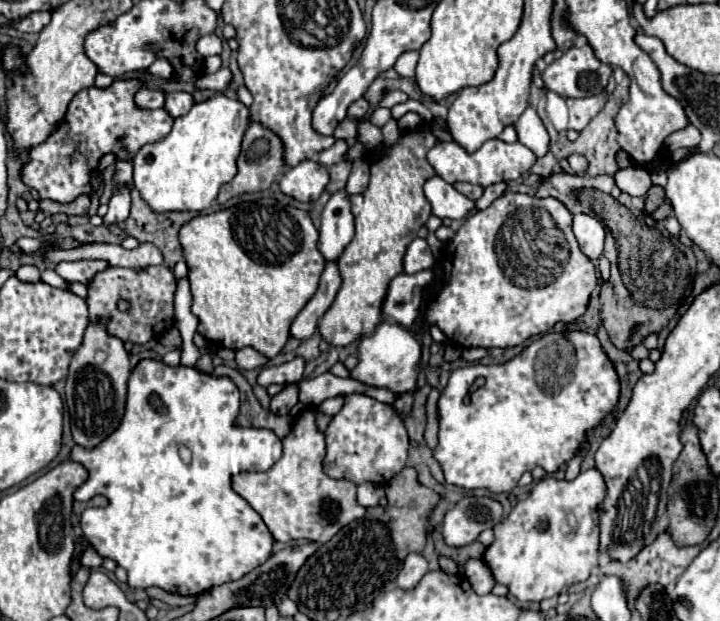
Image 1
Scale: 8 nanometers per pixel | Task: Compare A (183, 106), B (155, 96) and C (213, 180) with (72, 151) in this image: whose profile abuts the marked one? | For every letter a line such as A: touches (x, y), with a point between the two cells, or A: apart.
A: touches (168, 112)
B: touches (143, 108)
C: touches (157, 140)

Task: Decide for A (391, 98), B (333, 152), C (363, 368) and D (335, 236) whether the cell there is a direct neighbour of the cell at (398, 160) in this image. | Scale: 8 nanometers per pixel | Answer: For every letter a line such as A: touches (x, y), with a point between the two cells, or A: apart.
A: apart
B: apart
C: touches (372, 331)
D: touches (353, 225)

